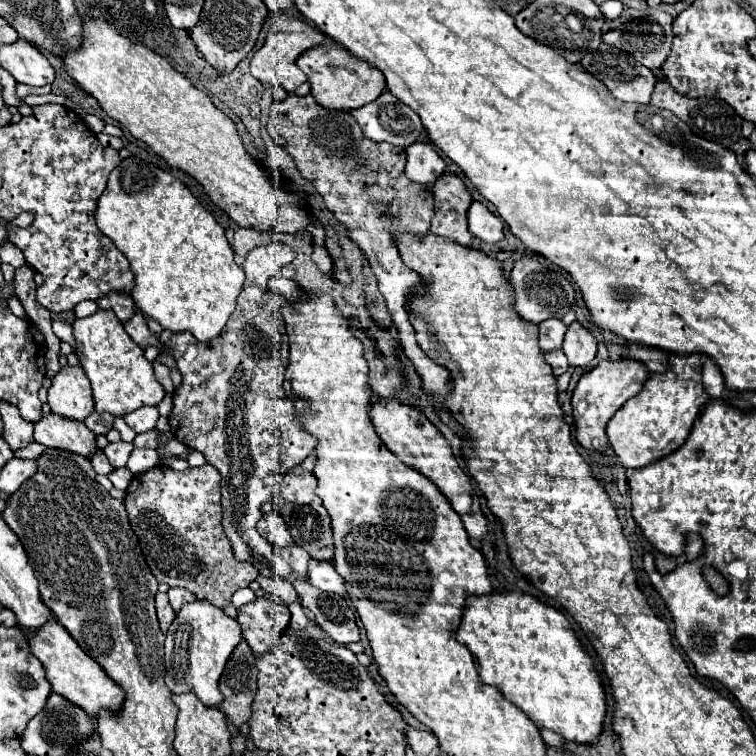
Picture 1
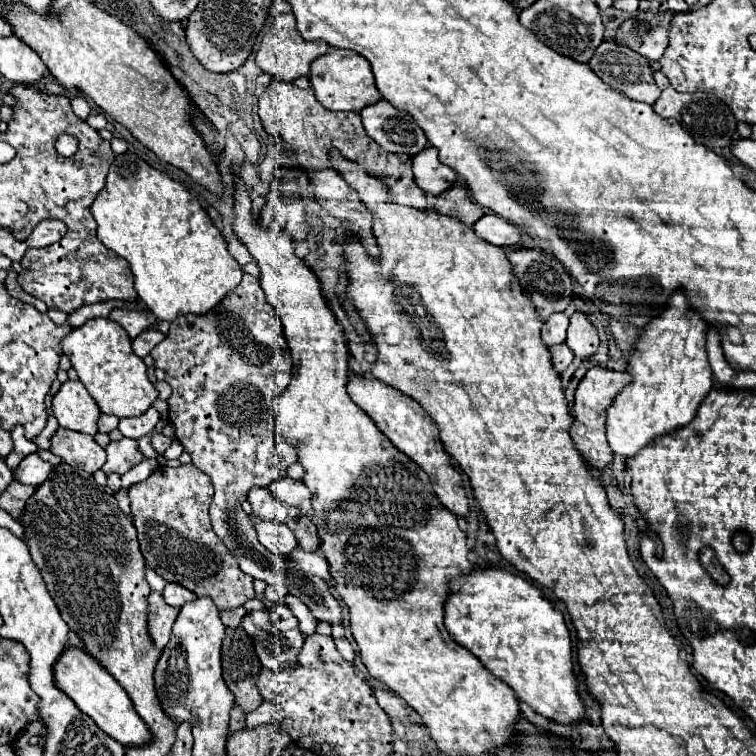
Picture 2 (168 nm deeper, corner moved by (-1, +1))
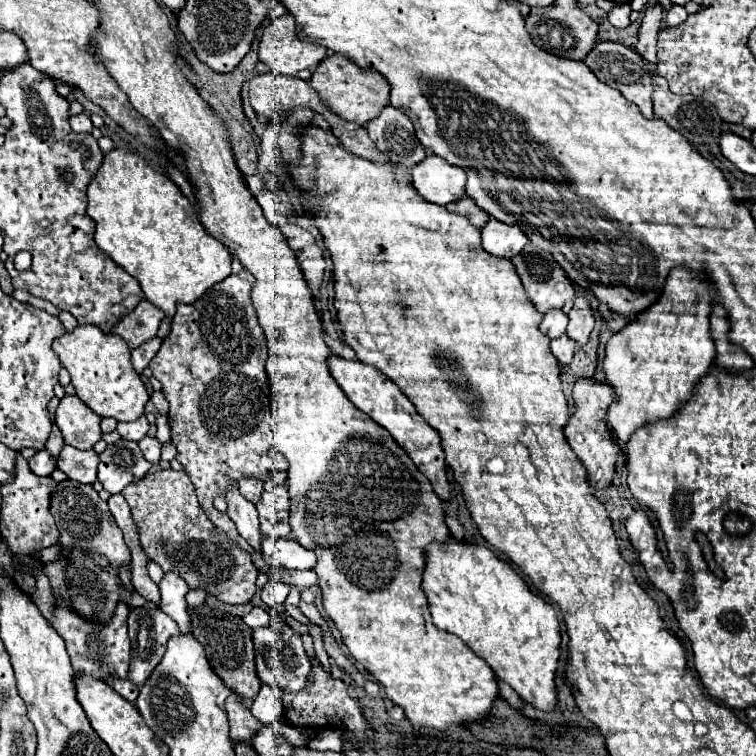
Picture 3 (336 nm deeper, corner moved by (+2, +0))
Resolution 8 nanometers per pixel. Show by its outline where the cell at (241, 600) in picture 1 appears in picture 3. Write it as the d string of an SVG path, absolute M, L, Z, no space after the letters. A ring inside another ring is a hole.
M253 607L253 609L243 617L243 621L245 621L251 629L257 629L257 627L265 627L265 625L269 625L269 623L271 623L271 617L269 617L269 613L267 613L265 609L261 609L261 607Z

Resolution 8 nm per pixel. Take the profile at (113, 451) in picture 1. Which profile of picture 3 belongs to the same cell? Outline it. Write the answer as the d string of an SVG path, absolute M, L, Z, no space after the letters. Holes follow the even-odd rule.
M119 439L101 453L97 479L109 493L121 493L129 483L143 479L151 463L141 455L135 441Z

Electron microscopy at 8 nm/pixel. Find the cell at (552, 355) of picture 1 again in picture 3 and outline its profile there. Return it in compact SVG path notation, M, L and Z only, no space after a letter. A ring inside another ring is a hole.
M561 335L559 339L553 339L551 341L551 351L553 351L553 355L557 357L557 361L561 365L569 365L571 363L571 359L575 355L575 349L577 349L575 341L569 339L567 335Z

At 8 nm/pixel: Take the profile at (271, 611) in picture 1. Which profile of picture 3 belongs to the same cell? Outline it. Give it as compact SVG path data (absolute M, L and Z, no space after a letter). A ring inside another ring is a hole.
M271 623L269 627L261 627L253 631L255 643L255 659L257 659L257 675L267 685L279 691L301 691L307 683L307 675L311 671L311 663L305 655L303 641L299 633L295 633L289 625Z

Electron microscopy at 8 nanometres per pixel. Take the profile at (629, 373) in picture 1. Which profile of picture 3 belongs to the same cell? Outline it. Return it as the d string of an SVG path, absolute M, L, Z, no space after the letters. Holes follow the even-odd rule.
M579 379L573 387L573 399L575 399L577 411L569 417L563 433L567 437L567 443L575 451L575 455L585 465L591 487L605 489L613 481L615 461L617 461L617 453L619 453L617 439L615 439L615 435L611 433L611 429L607 427L607 421L605 421L607 407L613 401L613 389L605 383L595 383L591 379Z

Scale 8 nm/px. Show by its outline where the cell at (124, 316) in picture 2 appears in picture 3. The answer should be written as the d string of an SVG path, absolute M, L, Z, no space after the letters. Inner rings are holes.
M141 301L129 315L125 315L115 327L113 327L113 335L119 335L125 339L125 343L129 345L129 349L139 347L141 343L153 339L157 335L159 323L165 317L165 313L155 307L149 301Z

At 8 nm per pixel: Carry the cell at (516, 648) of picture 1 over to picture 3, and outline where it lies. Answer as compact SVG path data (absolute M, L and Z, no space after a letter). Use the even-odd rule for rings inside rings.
M453 537L445 543L431 543L425 549L425 571L421 587L427 595L433 623L439 629L457 635L465 645L469 645L483 661L487 661L499 679L515 689L515 693L525 703L531 703L541 711L551 711L555 707L555 669L561 655L557 615L553 607L535 595L505 561L501 561L491 549L483 545L461 543Z

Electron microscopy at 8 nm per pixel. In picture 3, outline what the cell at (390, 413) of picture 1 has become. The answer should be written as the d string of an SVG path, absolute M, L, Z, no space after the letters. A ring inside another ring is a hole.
M329 355L327 367L329 367L329 373L333 375L333 379L339 383L339 387L345 391L345 395L353 401L353 405L357 409L361 409L363 413L367 413L373 421L377 421L381 427L385 427L393 435L393 439L413 459L417 469L431 481L433 491L443 501L447 501L449 499L449 481L445 475L445 453L441 449L441 439L433 431L433 427L429 427L425 423L425 419L421 419L421 415L415 411L415 407L409 403L409 399L401 393L401 389L391 379L387 379L379 369L365 365L361 361L349 361L339 355Z

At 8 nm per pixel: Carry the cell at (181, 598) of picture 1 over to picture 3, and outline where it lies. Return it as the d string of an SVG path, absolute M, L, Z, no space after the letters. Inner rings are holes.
M167 571L159 583L161 589L161 609L179 625L182 633L191 631L191 619L187 615L187 603L185 603L185 595L189 591L187 583L183 581L183 577L175 571Z

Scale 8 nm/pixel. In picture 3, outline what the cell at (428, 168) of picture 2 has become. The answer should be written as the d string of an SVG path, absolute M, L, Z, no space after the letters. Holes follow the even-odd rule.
M429 155L413 169L413 185L417 193L431 203L447 205L465 195L465 171L461 167L449 165L439 155Z

